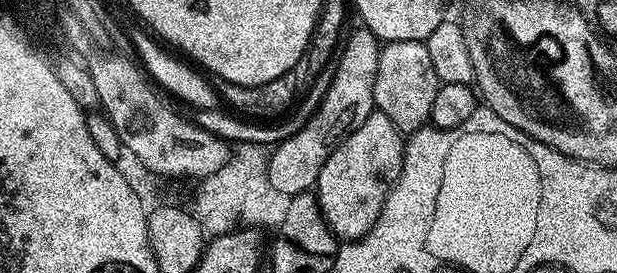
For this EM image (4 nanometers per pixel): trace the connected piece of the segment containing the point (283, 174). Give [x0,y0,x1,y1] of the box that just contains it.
[267,28,382,195]

